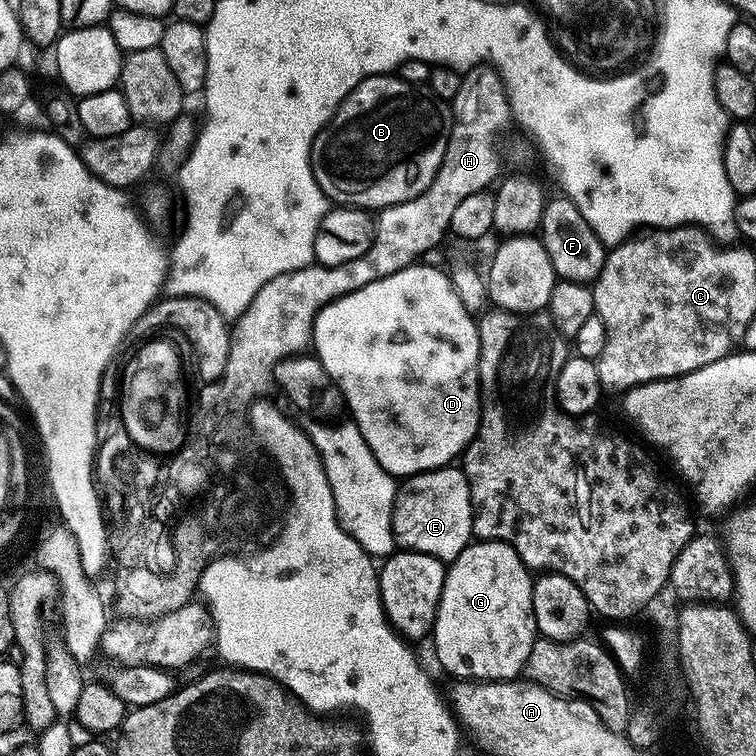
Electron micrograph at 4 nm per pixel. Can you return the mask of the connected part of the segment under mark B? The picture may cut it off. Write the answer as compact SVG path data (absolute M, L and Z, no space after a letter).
M396 74L368 76L338 106L327 126L314 138L312 173L329 201L340 206L383 210L418 198L418 194L434 182L451 133L452 118L445 101L436 99L423 87L408 84Z

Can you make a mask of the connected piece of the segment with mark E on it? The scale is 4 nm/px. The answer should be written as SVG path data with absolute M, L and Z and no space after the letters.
M445 466L407 477L396 489L396 505L392 511L392 535L395 543L401 549L430 554L445 562L456 560L458 554L462 554L464 547L473 543L474 540L472 535L472 495L463 471L456 466Z

